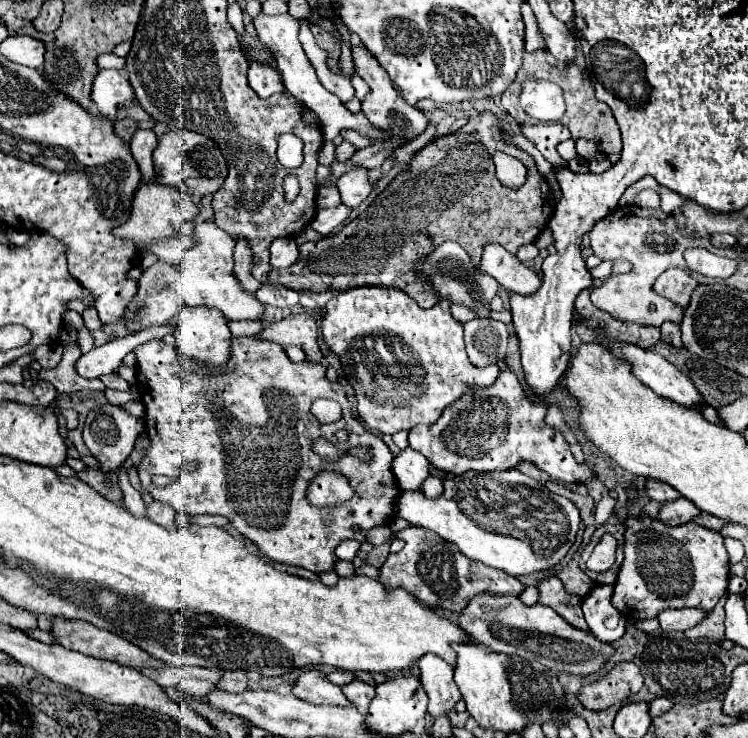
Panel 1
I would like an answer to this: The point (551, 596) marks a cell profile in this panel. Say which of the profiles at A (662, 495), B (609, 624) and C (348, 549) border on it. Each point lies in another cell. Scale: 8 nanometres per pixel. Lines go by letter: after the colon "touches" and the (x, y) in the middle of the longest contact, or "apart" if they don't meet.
A: apart
B: touches (583, 615)
C: apart

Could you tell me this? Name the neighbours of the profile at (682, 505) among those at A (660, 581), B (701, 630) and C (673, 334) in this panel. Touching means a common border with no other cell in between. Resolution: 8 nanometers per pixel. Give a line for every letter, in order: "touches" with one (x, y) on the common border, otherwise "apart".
A: touches (670, 524)
B: apart
C: apart

